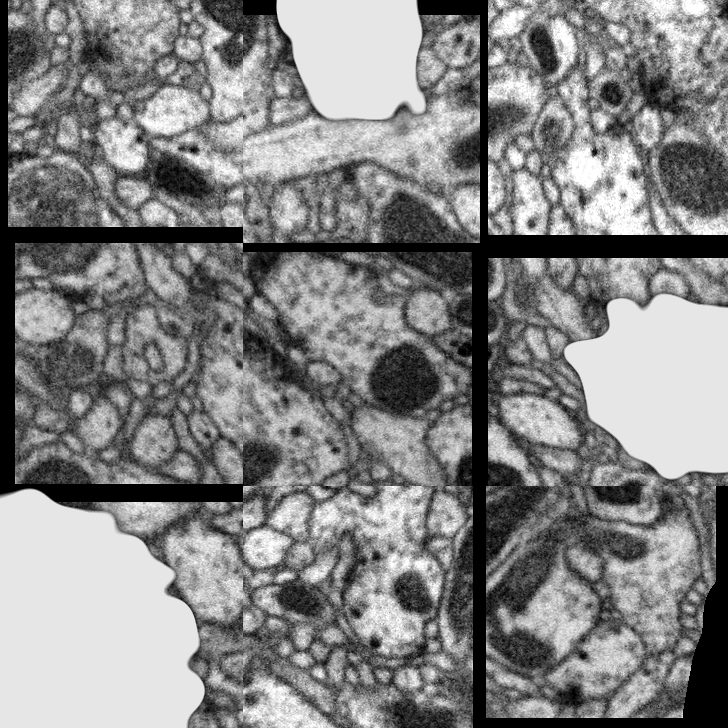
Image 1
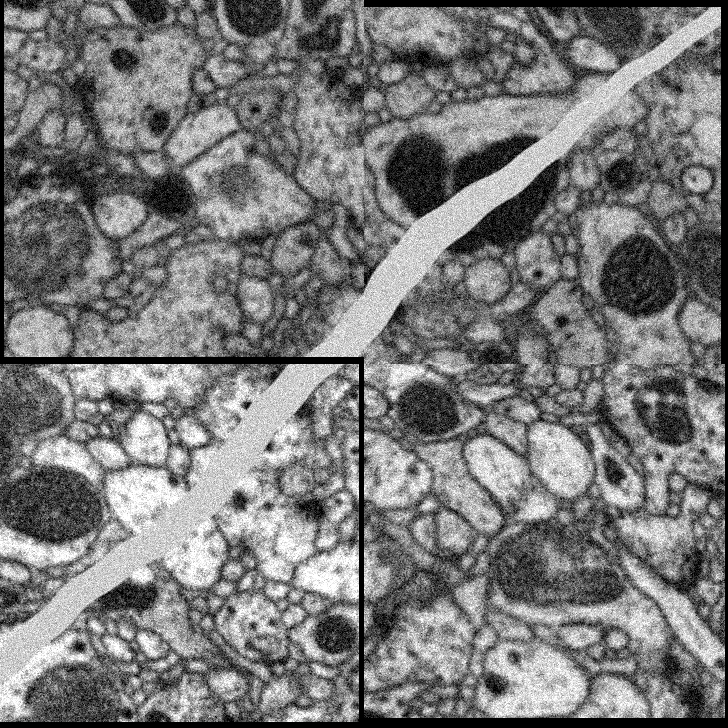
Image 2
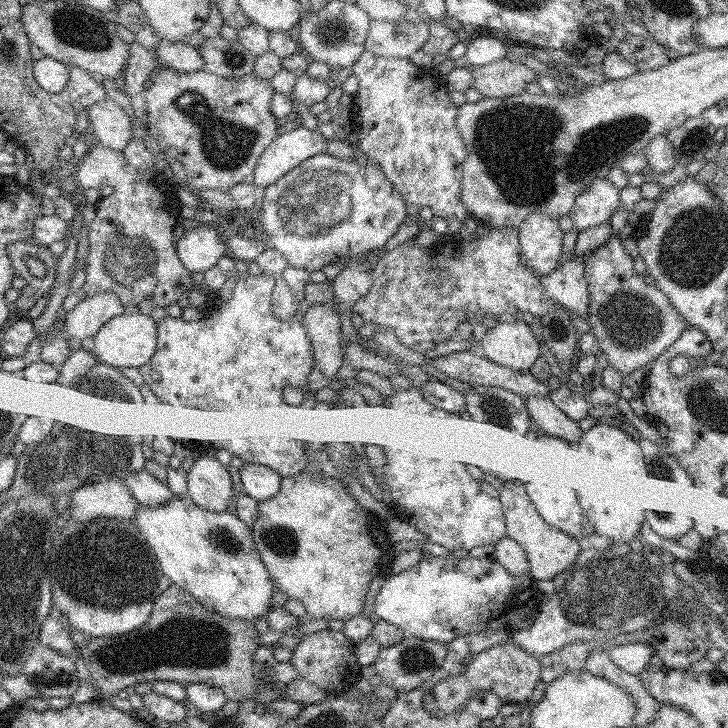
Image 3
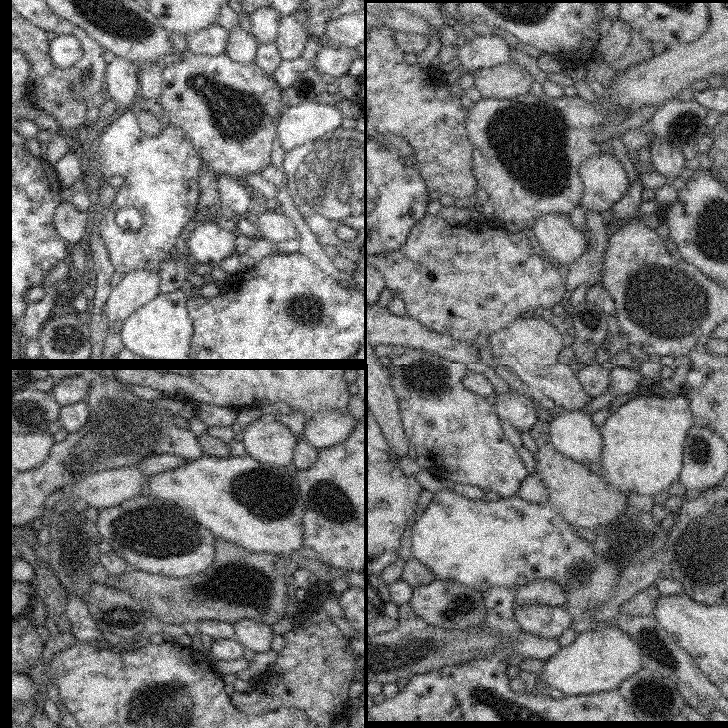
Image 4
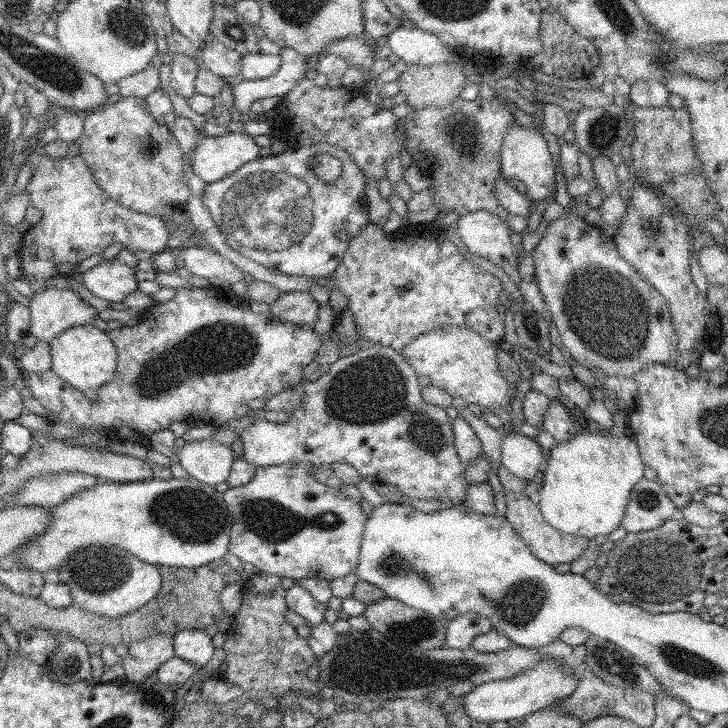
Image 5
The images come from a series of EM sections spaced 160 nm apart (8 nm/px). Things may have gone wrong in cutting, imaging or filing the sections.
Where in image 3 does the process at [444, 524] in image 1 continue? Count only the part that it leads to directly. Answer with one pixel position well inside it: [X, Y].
[509, 554]

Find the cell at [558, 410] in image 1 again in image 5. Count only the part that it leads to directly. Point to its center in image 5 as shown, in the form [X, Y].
[587, 486]

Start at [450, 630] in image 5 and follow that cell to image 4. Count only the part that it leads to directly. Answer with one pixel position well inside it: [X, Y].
[544, 592]

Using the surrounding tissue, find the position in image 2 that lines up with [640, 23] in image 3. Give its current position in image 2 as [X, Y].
[539, 38]

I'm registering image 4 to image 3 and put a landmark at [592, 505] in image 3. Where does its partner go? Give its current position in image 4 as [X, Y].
[624, 444]

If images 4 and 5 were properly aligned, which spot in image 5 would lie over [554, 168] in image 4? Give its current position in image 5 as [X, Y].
[484, 162]

